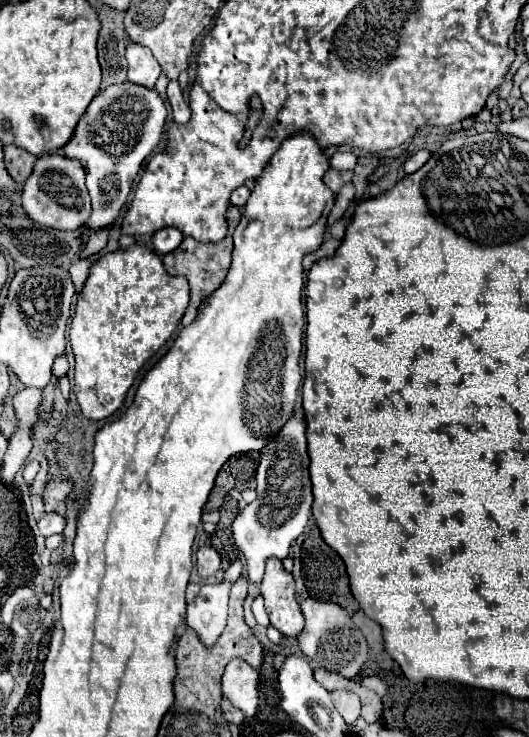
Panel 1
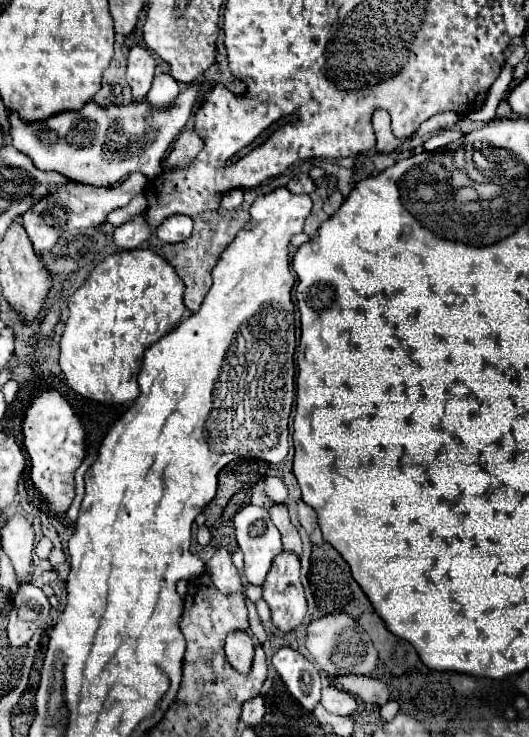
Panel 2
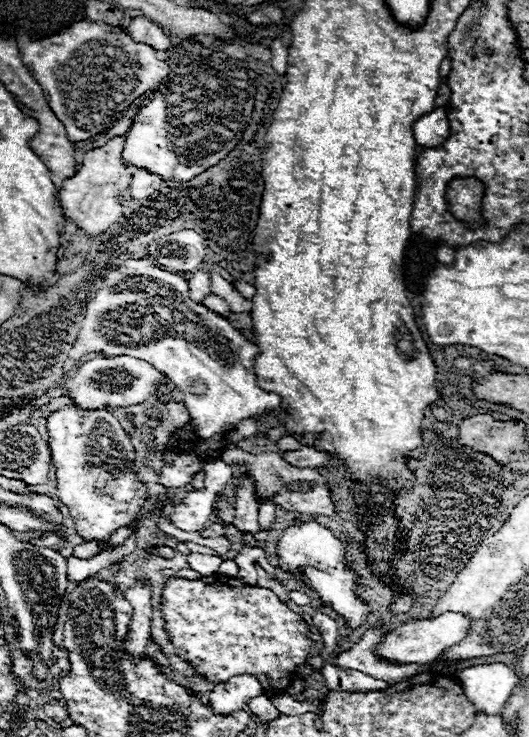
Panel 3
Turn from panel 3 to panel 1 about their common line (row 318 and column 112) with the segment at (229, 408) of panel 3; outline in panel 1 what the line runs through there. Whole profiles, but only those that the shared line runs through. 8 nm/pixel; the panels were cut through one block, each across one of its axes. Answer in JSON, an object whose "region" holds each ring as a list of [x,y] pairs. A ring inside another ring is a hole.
{"region":[[[128,80],[108,86],[92,100],[86,114],[80,118],[72,140],[62,148],[68,158],[80,160],[86,168],[86,188],[92,192],[92,214],[84,228],[96,232],[110,228],[116,222],[144,158],[162,138],[166,114],[166,106],[156,90],[148,90]]]}

